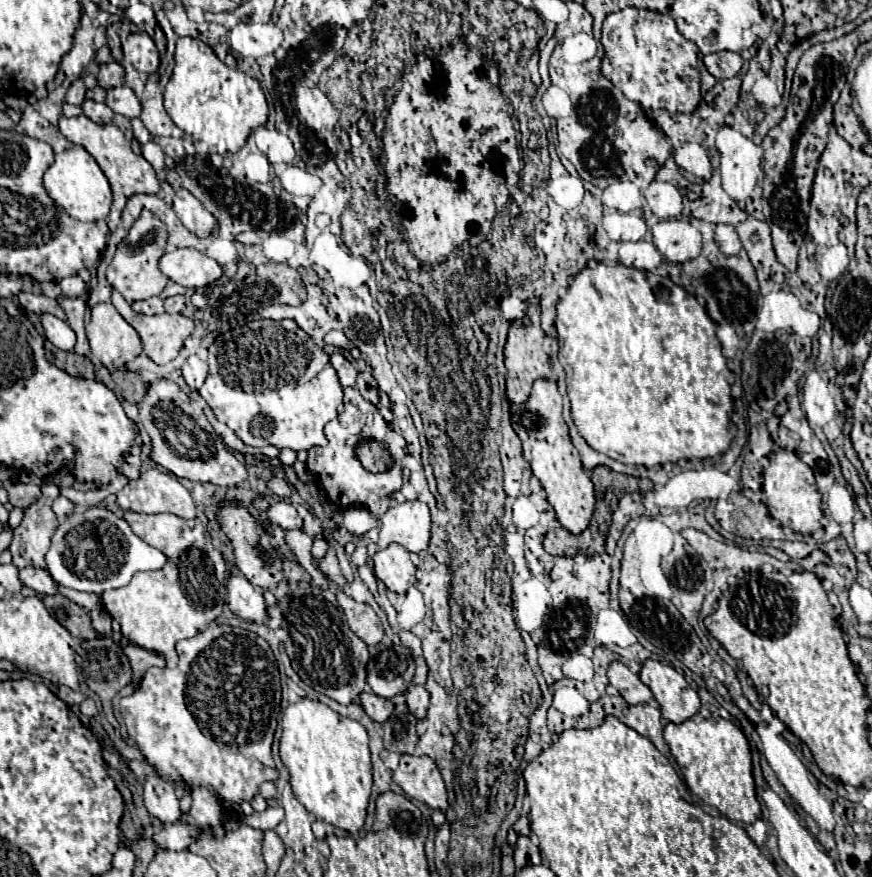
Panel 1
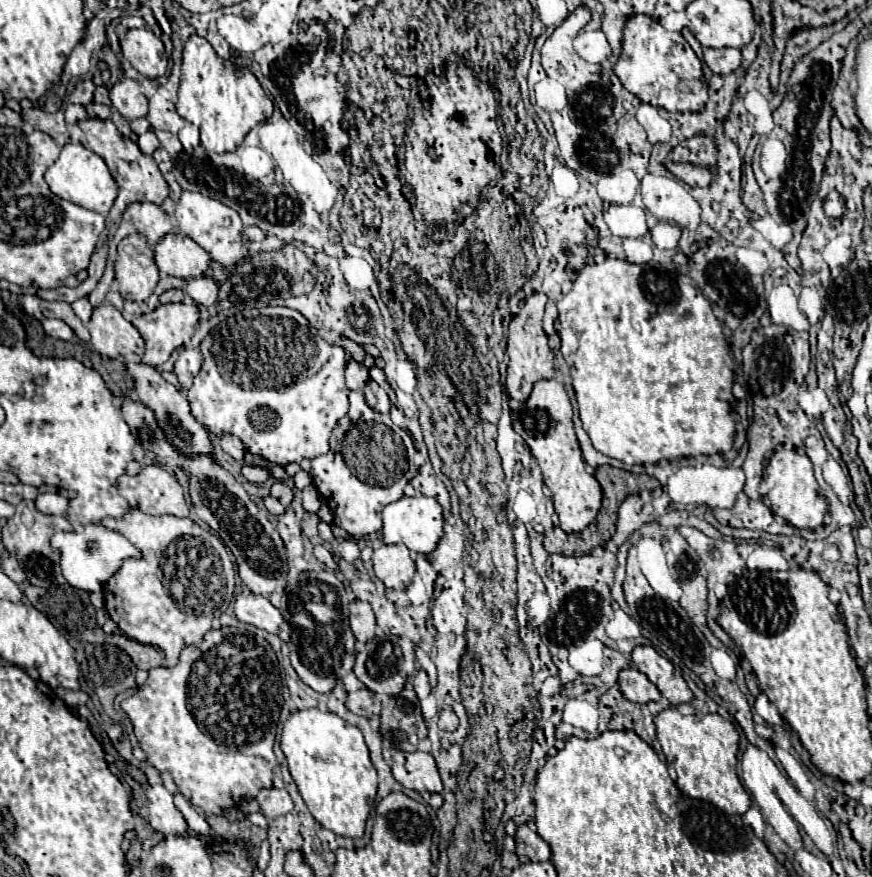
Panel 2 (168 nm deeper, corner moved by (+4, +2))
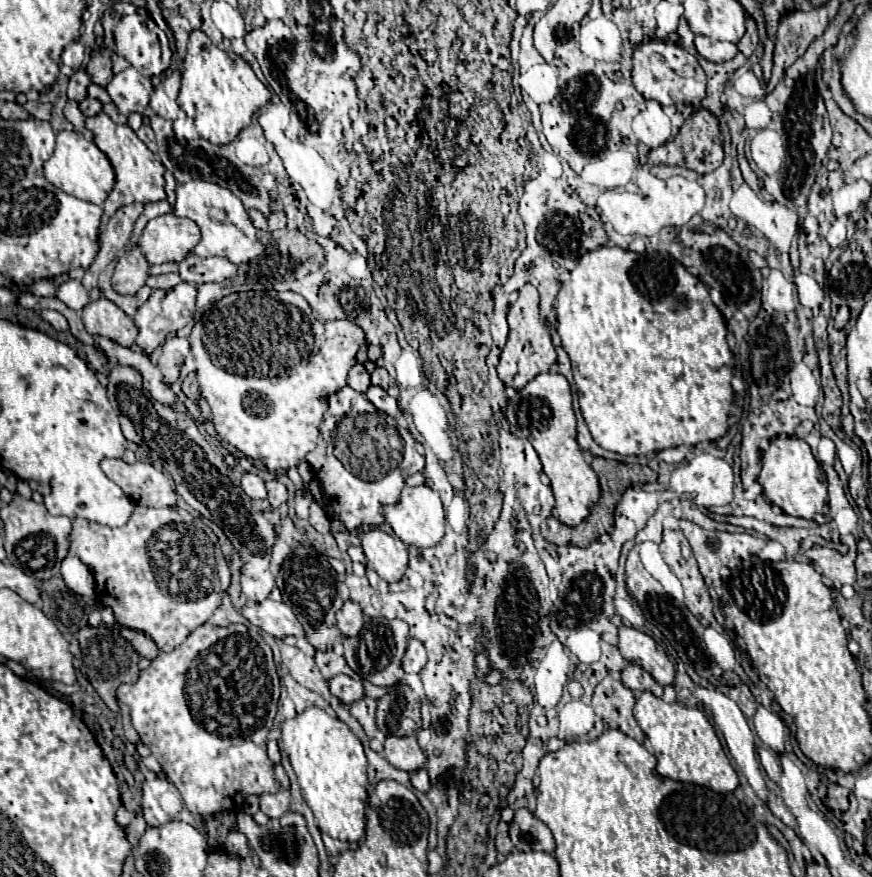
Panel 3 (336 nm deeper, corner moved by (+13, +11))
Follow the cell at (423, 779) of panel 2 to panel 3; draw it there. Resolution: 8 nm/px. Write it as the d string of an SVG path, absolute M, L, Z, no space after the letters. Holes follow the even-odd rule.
M388 736L384 742L384 758L404 772L418 772L428 762L424 750L416 742L416 736Z

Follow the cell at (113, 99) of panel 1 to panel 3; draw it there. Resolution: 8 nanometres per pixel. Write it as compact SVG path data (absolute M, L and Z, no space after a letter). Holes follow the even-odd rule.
M128 66L126 70L114 74L106 90L120 114L128 116L132 112L144 112L144 108L148 106L152 84L150 78L142 76L136 68Z

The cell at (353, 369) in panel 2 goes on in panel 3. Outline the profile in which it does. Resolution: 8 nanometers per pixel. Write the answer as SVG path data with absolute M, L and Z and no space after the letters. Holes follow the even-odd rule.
M356 362L350 368L350 372L348 372L348 386L354 388L354 390L358 390L358 392L366 392L368 390L368 386L370 386L370 374L366 372L366 368L360 362Z

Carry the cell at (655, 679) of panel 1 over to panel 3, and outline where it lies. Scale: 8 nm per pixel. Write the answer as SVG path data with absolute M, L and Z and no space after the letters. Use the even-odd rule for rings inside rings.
M622 626L618 650L628 662L638 664L646 672L650 672L658 684L662 684L662 686L674 684L676 670L674 670L672 662L668 660L666 652L648 634L628 628L628 626Z

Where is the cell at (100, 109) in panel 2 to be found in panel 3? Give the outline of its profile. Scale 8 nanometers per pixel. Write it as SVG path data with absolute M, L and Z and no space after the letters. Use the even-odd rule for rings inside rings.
M84 98L80 102L80 110L84 112L84 116L96 116L102 110L102 102L98 102L94 98Z

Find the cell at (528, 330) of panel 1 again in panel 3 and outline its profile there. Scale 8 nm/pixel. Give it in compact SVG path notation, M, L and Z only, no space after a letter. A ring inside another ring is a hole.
M526 284L520 288L518 300L510 306L508 312L508 342L500 354L498 362L498 376L504 382L504 386L510 386L514 390L522 390L534 376L548 372L550 366L556 362L556 350L550 340L550 332L542 330L542 318L538 316L538 290L532 284Z

